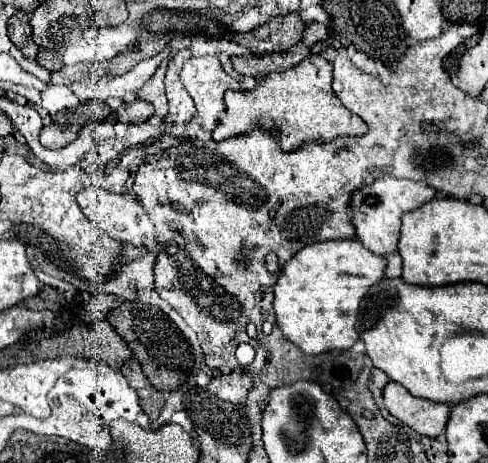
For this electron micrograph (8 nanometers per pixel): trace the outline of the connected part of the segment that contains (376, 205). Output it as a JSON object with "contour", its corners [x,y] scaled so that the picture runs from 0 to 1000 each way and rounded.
{"contour":[[[803,380],[775,384],[762,397],[742,402],[721,428],[717,445],[725,454],[721,484],[730,488],[730,510],[746,527],[750,540],[791,553],[816,544],[816,518],[820,518],[820,471],[840,458],[861,449],[865,441],[881,436],[893,423],[893,410],[877,402],[873,393],[848,393],[848,389],[816,389]]]}

